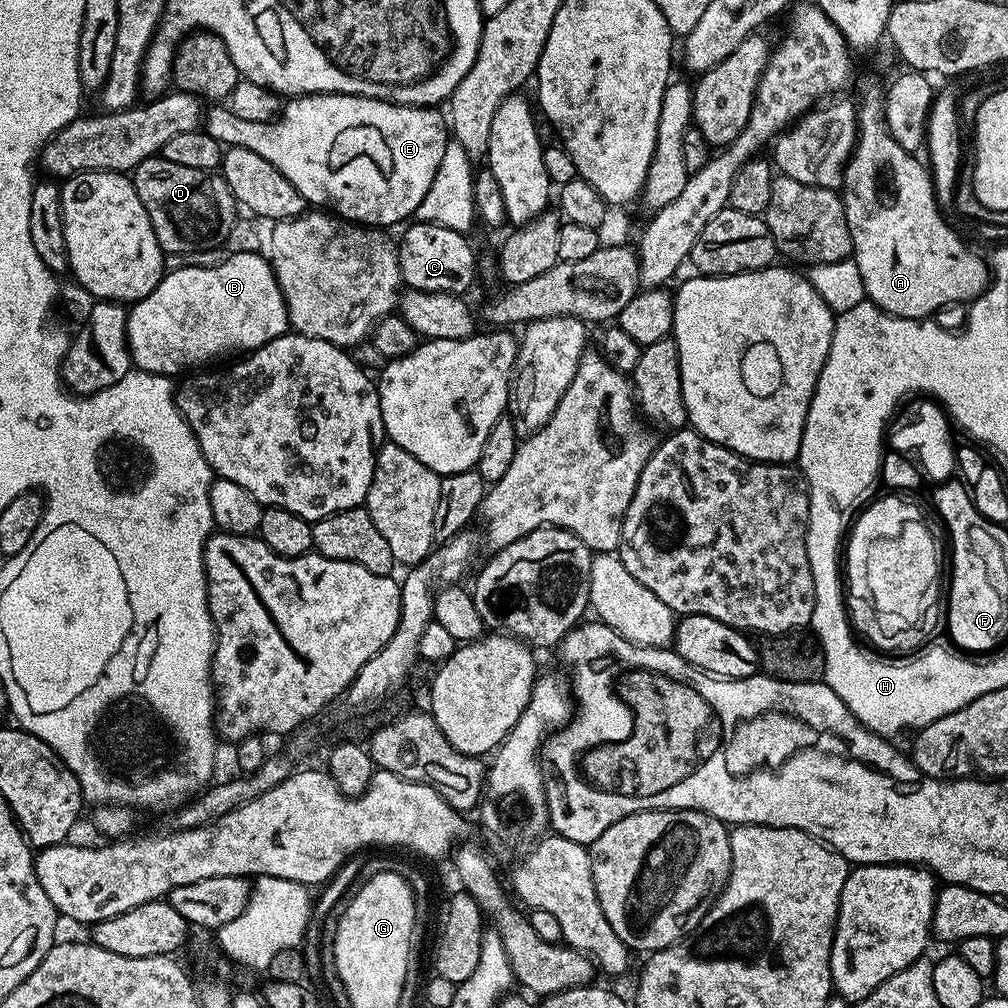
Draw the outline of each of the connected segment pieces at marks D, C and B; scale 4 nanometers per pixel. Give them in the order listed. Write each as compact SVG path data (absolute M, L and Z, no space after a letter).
M157 154L133 168L130 179L166 254L184 256L187 252L220 248L238 219L234 194L223 175L216 172L190 170L190 166L178 166L178 162L170 162L163 154Z
M412 222L407 225L404 237L399 237L398 251L400 253L400 279L409 289L428 292L451 292L464 294L476 280L476 256L472 253L469 237L463 232L455 232L446 226L437 224L421 224Z
M234 252L227 258L229 260L221 264L208 264L205 268L192 264L189 268L165 271L154 291L127 309L128 348L132 352L132 363L139 371L176 378L189 370L211 365L208 363L219 356L235 357L254 352L289 331L288 307L269 257L260 252Z

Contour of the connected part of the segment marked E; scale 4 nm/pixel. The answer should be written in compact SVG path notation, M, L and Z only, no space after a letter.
M319 92L318 94L297 96L289 99L287 103L283 105L280 115L270 120L247 120L246 118L238 118L232 112L231 107L212 106L207 109L206 115L202 121L202 128L203 131L210 134L210 138L214 138L221 146L254 150L254 154L266 158L266 162L270 162L270 166L274 166L278 169L294 186L294 190L298 190L298 192L302 194L304 200L309 205L319 206L329 213L358 224L389 226L388 224L396 224L399 220L405 219L404 221L407 221L409 217L415 213L416 207L422 202L422 198L426 198L426 190L430 190L430 186L434 182L434 174L438 174L438 162L442 162L442 154L450 142L450 132L446 127L445 117L441 115L441 113L440 117L436 112L439 111L432 106L416 108L412 104L391 104L389 100L375 100L374 98L355 96L354 94Z

